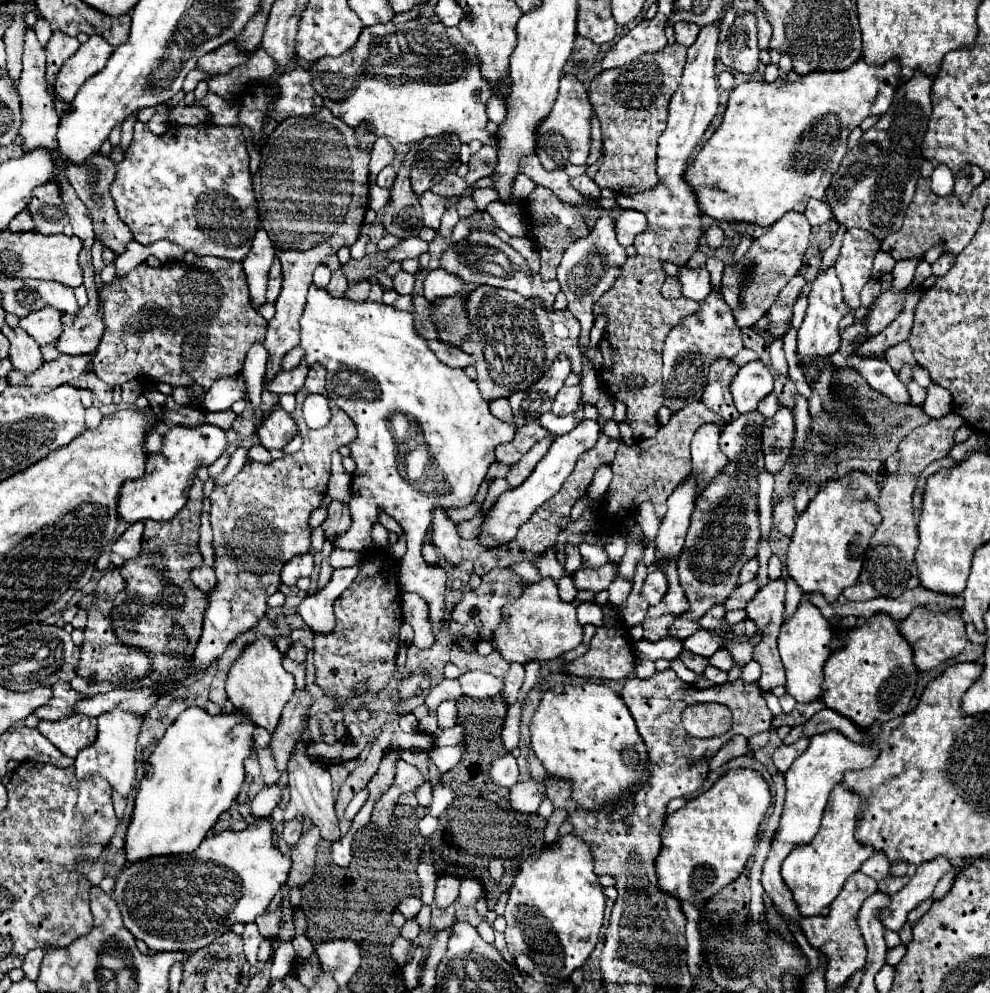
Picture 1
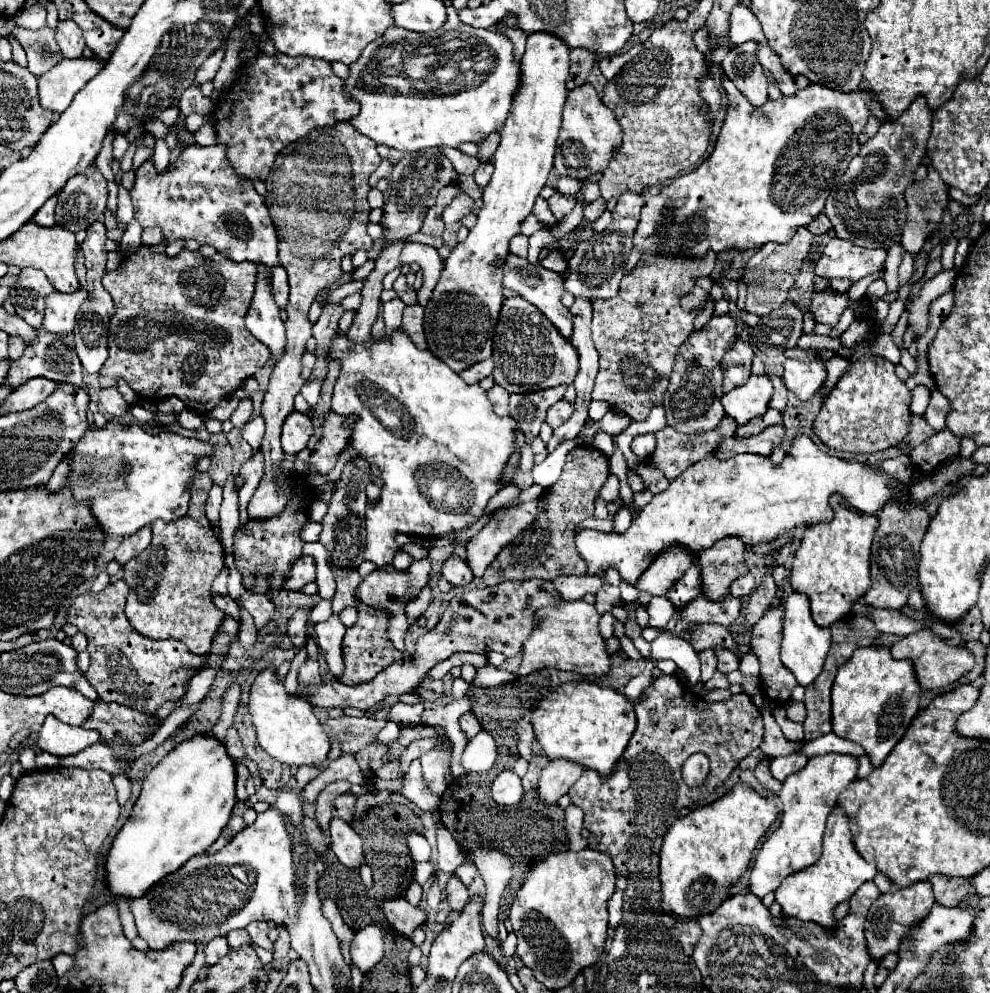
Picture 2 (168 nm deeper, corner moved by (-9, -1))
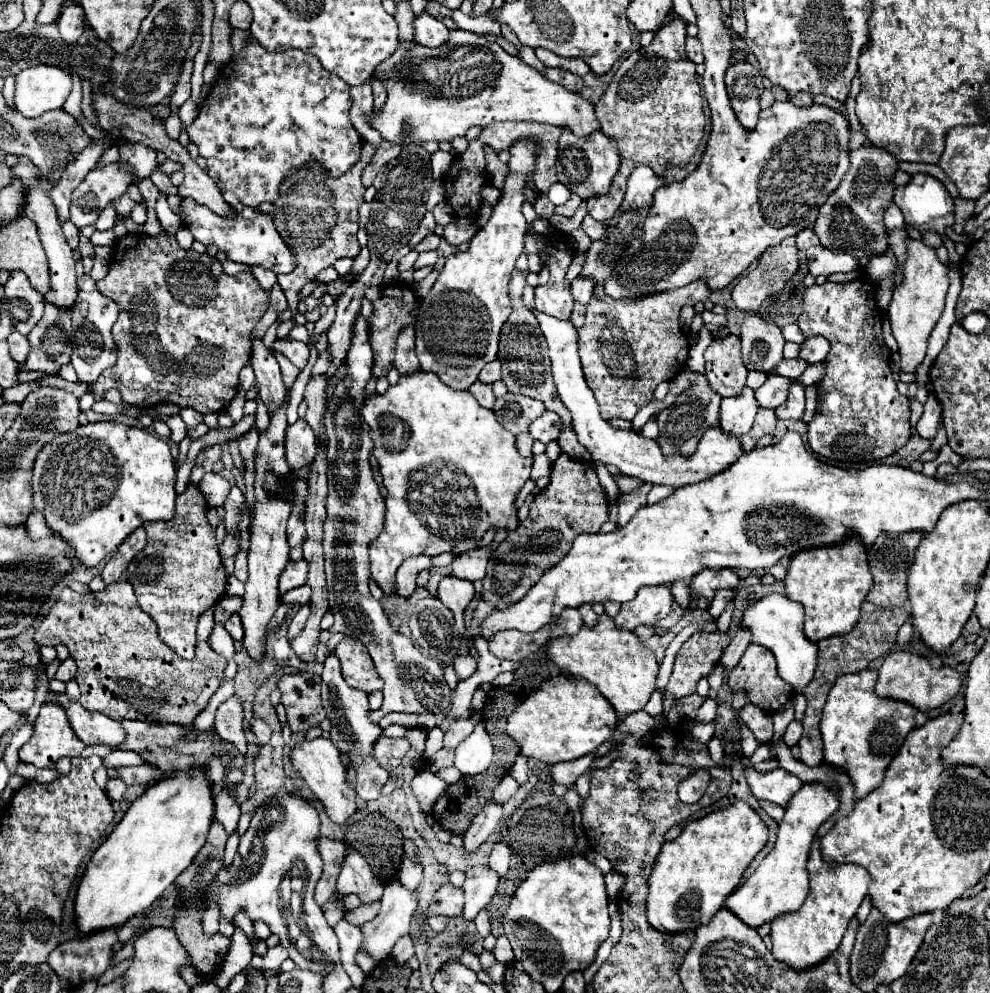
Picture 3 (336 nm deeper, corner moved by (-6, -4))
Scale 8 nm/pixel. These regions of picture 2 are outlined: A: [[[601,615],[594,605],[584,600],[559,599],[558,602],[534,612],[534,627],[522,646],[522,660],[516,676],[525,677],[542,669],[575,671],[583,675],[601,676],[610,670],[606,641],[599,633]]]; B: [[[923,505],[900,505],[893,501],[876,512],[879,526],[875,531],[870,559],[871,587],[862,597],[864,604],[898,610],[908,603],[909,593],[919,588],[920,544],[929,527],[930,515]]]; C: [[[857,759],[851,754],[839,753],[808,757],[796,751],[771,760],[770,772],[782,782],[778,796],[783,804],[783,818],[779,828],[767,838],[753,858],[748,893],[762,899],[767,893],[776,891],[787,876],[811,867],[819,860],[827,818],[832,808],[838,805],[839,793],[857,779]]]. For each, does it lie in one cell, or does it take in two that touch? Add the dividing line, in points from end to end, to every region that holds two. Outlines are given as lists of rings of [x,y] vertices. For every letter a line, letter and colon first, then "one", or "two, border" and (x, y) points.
A: one
B: one
C: two, border (810, 757), (802, 767), (791, 773), (782, 783)

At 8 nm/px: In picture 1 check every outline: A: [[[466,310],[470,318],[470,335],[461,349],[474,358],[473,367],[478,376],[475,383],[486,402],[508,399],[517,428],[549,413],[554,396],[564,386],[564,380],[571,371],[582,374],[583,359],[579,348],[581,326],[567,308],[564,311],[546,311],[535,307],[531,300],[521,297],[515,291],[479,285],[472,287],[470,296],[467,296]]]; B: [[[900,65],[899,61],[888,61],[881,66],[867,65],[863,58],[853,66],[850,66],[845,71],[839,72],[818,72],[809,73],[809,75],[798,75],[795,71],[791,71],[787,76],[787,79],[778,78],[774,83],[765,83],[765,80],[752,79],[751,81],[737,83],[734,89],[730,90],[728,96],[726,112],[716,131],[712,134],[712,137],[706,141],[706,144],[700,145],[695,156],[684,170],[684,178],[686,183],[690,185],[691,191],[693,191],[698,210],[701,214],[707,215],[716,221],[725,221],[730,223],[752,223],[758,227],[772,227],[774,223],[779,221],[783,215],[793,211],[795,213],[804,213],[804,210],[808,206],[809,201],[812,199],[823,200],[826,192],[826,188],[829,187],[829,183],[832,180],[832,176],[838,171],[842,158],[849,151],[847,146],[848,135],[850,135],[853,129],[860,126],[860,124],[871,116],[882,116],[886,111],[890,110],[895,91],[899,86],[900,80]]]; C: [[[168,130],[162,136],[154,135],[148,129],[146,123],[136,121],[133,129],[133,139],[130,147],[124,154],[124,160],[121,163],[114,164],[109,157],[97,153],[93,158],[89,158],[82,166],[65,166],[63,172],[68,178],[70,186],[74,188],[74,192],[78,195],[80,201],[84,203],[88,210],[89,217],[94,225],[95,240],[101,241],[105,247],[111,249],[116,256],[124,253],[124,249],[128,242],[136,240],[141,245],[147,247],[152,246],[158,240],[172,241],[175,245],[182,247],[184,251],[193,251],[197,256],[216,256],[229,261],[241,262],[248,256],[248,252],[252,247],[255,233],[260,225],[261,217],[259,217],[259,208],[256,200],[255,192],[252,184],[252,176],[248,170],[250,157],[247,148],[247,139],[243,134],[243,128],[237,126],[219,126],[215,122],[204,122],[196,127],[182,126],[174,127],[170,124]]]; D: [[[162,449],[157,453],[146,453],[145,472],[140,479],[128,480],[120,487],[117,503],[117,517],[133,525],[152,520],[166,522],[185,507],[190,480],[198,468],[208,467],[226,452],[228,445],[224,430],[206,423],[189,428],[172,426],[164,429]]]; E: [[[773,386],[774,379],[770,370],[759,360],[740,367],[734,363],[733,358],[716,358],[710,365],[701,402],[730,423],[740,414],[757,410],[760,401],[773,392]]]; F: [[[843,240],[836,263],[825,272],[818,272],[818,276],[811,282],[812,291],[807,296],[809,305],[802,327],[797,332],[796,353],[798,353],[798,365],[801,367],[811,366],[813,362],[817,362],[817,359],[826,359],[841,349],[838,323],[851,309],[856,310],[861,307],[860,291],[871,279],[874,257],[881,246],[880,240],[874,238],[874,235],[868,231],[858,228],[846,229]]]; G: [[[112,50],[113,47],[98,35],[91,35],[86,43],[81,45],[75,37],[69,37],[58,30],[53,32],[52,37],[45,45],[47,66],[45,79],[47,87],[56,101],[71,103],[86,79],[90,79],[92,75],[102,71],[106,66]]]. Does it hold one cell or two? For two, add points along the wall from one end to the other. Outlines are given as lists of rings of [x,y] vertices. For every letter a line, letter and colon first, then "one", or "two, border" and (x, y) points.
A: two, border (571, 370), (569, 360), (564, 354), (561, 354), (532, 386), (513, 392), (506, 397)
B: one
C: two, border (115, 164), (116, 176), (109, 187), (109, 194), (119, 219), (129, 229), (133, 239)
D: one
E: two, border (740, 367), (730, 380), (728, 389), (733, 404), (741, 413)
F: two, border (833, 266), (834, 274), (841, 287), (842, 299), (851, 308)
G: two, border (80, 44), (61, 64), (54, 75), (52, 94)

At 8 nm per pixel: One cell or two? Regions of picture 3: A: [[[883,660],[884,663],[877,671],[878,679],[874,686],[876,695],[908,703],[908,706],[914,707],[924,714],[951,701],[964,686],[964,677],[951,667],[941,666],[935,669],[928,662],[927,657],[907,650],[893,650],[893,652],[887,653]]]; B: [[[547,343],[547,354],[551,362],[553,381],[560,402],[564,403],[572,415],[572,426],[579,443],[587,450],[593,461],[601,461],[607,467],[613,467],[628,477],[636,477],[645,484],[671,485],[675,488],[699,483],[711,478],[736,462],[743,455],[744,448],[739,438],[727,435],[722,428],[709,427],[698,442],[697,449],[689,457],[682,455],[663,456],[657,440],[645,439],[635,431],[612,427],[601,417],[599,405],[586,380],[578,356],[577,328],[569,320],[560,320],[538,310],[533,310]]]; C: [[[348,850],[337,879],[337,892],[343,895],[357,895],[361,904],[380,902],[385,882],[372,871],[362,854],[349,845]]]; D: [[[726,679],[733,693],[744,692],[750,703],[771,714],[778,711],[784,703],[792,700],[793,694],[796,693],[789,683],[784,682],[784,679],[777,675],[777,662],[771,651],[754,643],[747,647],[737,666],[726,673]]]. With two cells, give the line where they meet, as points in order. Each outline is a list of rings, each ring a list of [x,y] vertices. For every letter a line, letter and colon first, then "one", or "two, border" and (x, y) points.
A: one
B: one
C: one
D: one

